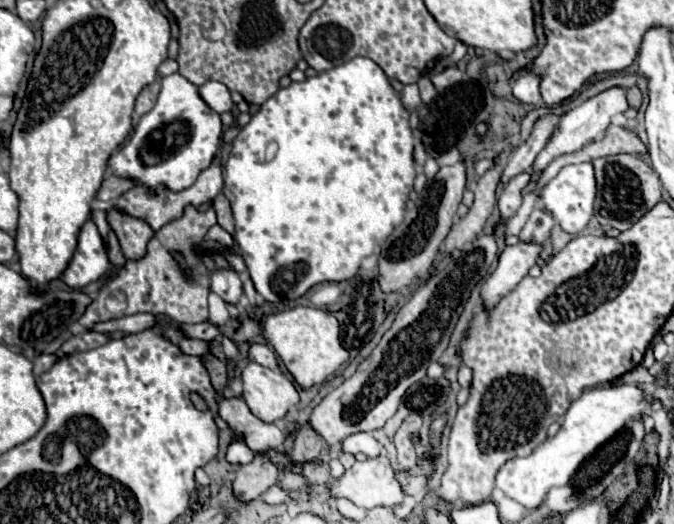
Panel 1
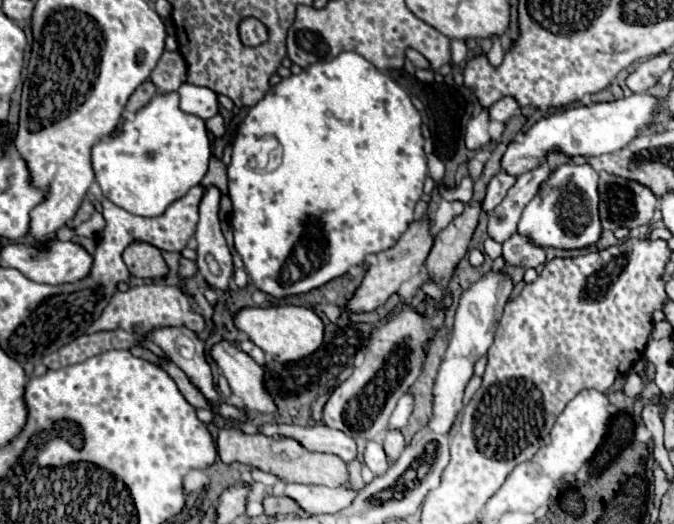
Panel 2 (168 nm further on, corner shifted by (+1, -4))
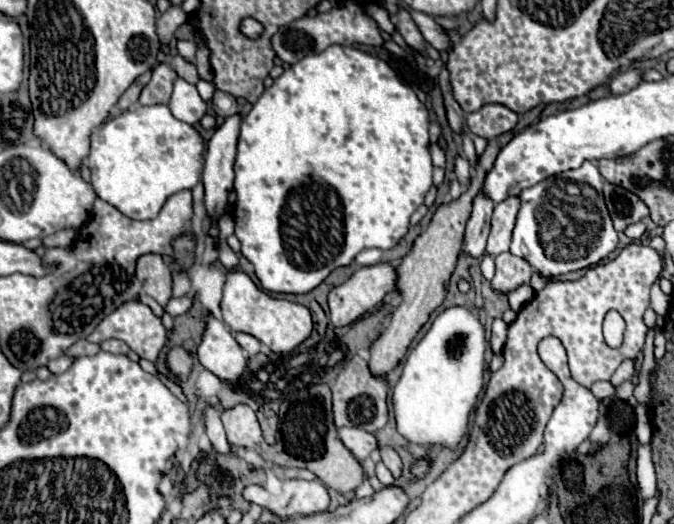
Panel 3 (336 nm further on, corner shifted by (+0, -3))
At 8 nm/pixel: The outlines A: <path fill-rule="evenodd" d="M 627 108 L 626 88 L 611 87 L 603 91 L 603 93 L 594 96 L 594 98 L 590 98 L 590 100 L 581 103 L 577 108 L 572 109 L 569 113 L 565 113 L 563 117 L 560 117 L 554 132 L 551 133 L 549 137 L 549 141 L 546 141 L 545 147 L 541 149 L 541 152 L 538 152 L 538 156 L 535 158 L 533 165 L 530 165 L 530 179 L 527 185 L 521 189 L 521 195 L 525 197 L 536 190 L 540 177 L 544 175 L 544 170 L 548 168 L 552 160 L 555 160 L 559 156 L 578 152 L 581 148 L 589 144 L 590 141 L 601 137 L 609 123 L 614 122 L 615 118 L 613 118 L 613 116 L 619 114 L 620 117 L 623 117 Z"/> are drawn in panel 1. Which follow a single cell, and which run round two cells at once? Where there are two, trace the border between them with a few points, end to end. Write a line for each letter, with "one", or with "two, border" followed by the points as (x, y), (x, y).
A: one

